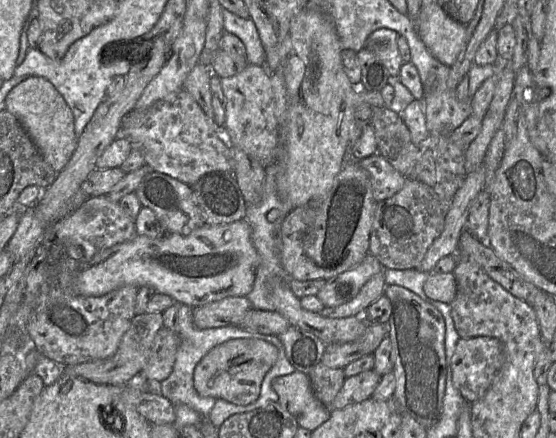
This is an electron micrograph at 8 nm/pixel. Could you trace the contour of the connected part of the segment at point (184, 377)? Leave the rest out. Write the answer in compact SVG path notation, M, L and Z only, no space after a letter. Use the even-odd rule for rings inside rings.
M178 304L178 323L180 346L176 354L176 360L171 374L161 381L160 394L166 397L174 406L185 404L193 408L200 414L202 419L209 418L210 411L215 405L213 397L200 396L193 385L193 373L200 360L215 346L222 344L230 339L249 338L254 339L254 333L246 331L238 326L224 326L200 329L193 322L193 307L186 304Z

